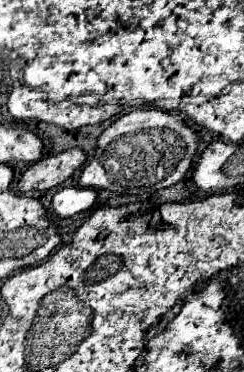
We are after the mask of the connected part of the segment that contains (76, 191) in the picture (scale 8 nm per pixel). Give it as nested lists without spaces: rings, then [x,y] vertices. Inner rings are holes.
[[[62,188],[52,198],[52,210],[60,218],[70,218],[94,206],[98,192],[92,188]]]

